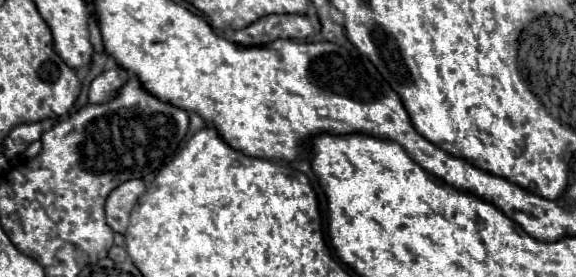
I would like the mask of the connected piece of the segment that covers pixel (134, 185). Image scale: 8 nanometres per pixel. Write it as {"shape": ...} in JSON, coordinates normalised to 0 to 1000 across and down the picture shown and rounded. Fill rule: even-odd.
{"shape":[[[220,650],[189,700],[186,736],[182,736],[182,765],[186,765],[186,809],[200,838],[214,845],[220,830],[224,765],[248,693],[252,693],[248,650]]]}

